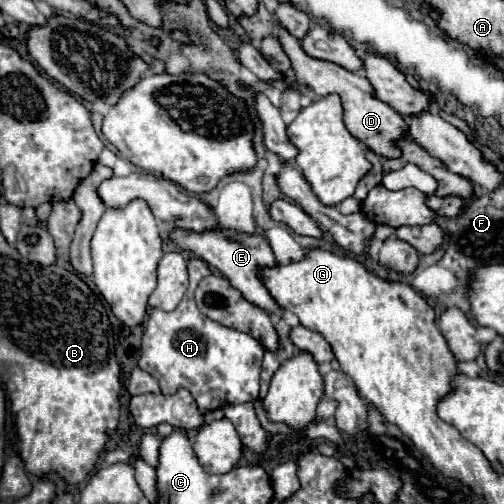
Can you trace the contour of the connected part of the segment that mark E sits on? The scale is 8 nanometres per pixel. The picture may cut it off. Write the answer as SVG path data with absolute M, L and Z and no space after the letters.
M177 229L177 231L171 233L171 239L179 249L191 251L197 257L201 257L205 263L209 263L211 267L219 269L229 279L229 283L243 293L243 297L247 301L255 303L257 307L261 307L269 315L283 317L281 307L275 303L275 299L269 295L265 285L261 283L259 271L263 267L275 267L277 265L277 261L273 259L273 251L271 251L269 243L261 235L243 235L243 233L233 231L233 229L227 229L227 231L203 231L203 233L191 233L191 231Z

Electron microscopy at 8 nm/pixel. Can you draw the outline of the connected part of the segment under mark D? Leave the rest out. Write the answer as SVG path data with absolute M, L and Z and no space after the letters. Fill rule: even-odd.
M279 29L281 31L281 47L287 55L297 55L293 63L295 67L295 75L297 75L297 83L299 85L305 85L309 89L315 91L317 97L323 97L323 95L331 95L331 93L337 93L343 101L343 109L345 109L345 127L349 129L349 133L353 137L357 137L361 143L365 143L367 147L371 147L375 153L379 153L381 157L399 157L399 149L393 147L393 141L397 139L403 139L405 137L405 129L407 129L407 123L405 119L395 111L391 109L387 103L379 101L373 93L373 87L371 83L367 81L365 75L361 73L351 73L331 61L321 61L321 59L311 59L301 43L289 35L285 29Z

